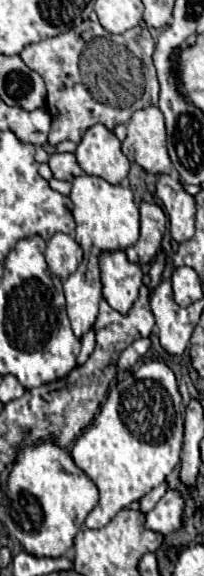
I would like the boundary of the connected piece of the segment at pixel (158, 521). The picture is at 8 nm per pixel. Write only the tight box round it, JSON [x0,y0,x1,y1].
[145,491,183,535]

